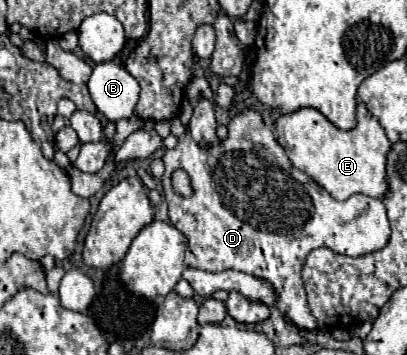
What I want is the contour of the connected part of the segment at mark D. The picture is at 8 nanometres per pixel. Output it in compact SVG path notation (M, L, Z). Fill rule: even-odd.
M246 110L244 114L232 118L232 122L228 124L228 138L212 146L196 144L192 136L186 132L178 138L178 146L174 150L166 150L162 160L166 166L162 184L170 208L170 222L188 238L184 264L208 272L238 270L254 278L266 280L278 296L278 310L302 330L318 328L318 320L310 312L308 296L300 276L300 270L306 262L306 254L310 254L310 250L314 248L326 246L334 252L342 252L346 256L356 258L382 250L388 244L390 224L382 200L364 194L354 194L344 202L334 200L322 186L318 186L312 178L308 180L304 172L296 170L290 164L284 148L276 142L274 132L262 122L262 116L256 110ZM174 170L184 170L190 176L190 184L194 190L192 196L184 198L174 192Z

